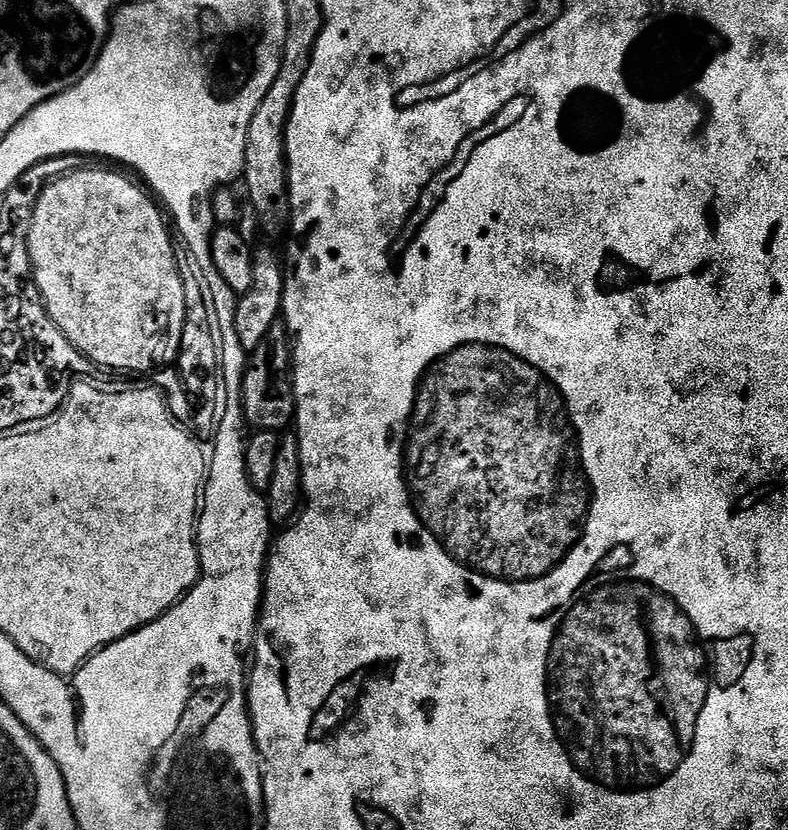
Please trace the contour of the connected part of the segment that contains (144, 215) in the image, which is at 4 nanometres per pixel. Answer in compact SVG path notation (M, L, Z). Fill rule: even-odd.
M88 166L79 172L69 172L61 176L60 179L53 180L47 190L36 199L35 207L31 210L27 238L29 262L32 263L32 278L41 292L41 298L49 318L57 324L65 338L82 355L96 356L93 363L96 363L97 360L104 360L100 367L104 370L107 369L108 365L116 364L112 370L113 373L138 374L134 372L149 372L152 374L174 364L181 351L183 324L188 317L186 281L184 282L183 278L180 277L180 268L176 265L178 252L174 247L173 237L168 237L168 228L164 225L163 218L160 217L161 209L158 207L157 201L143 187L140 189L134 181L127 180L126 177L119 176L116 172L103 171L106 171L103 167Z

